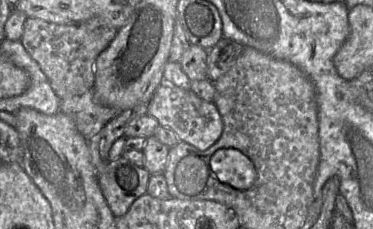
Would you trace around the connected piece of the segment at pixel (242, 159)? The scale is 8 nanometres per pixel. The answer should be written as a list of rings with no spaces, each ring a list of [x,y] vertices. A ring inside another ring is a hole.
[[[235,148],[217,150],[210,159],[210,166],[218,179],[238,190],[250,189],[256,180],[252,160]]]

